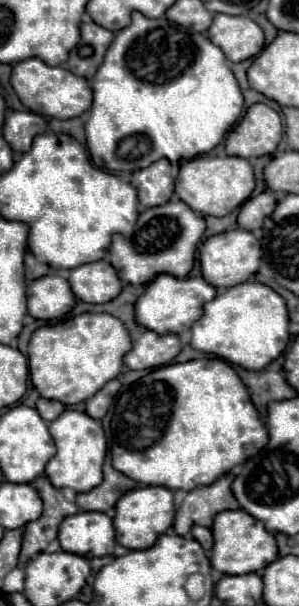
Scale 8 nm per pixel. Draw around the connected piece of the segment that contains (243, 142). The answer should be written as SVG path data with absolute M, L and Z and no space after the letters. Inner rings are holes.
M253 104L247 108L239 124L227 134L225 150L229 156L253 158L273 154L283 134L283 124L279 114L265 106Z

